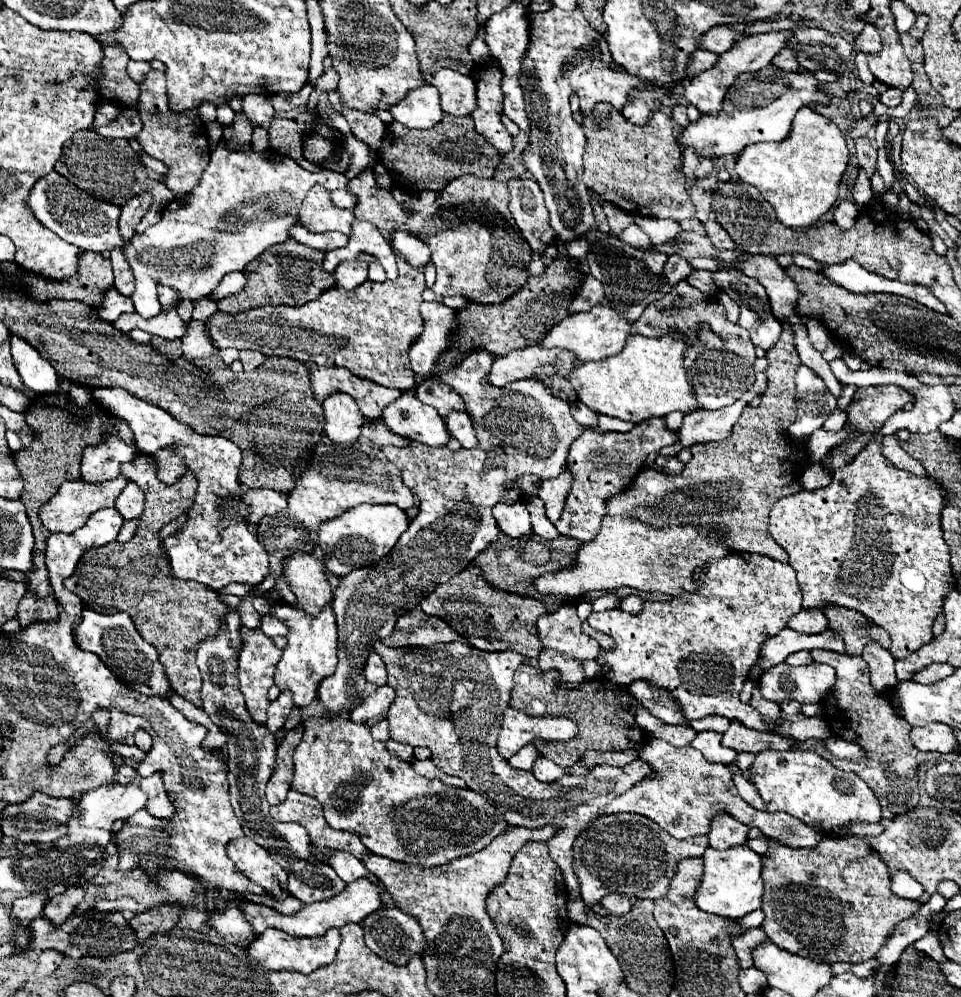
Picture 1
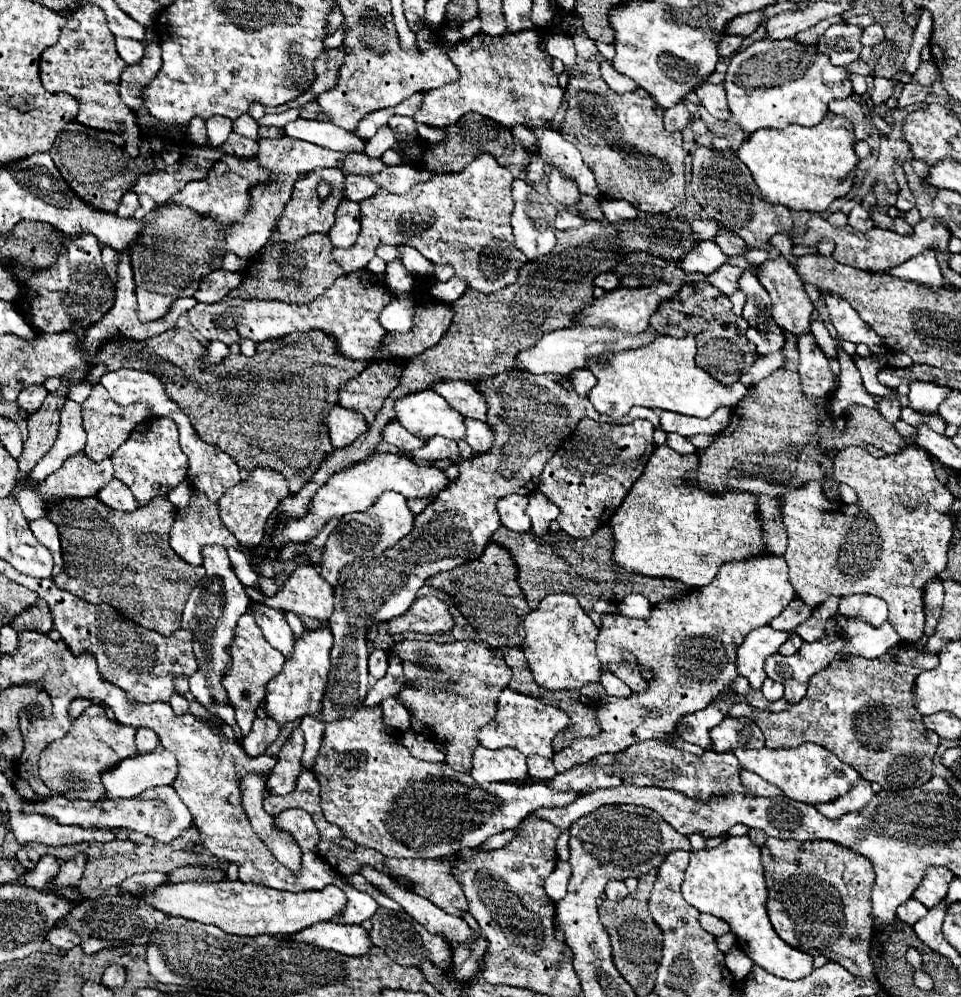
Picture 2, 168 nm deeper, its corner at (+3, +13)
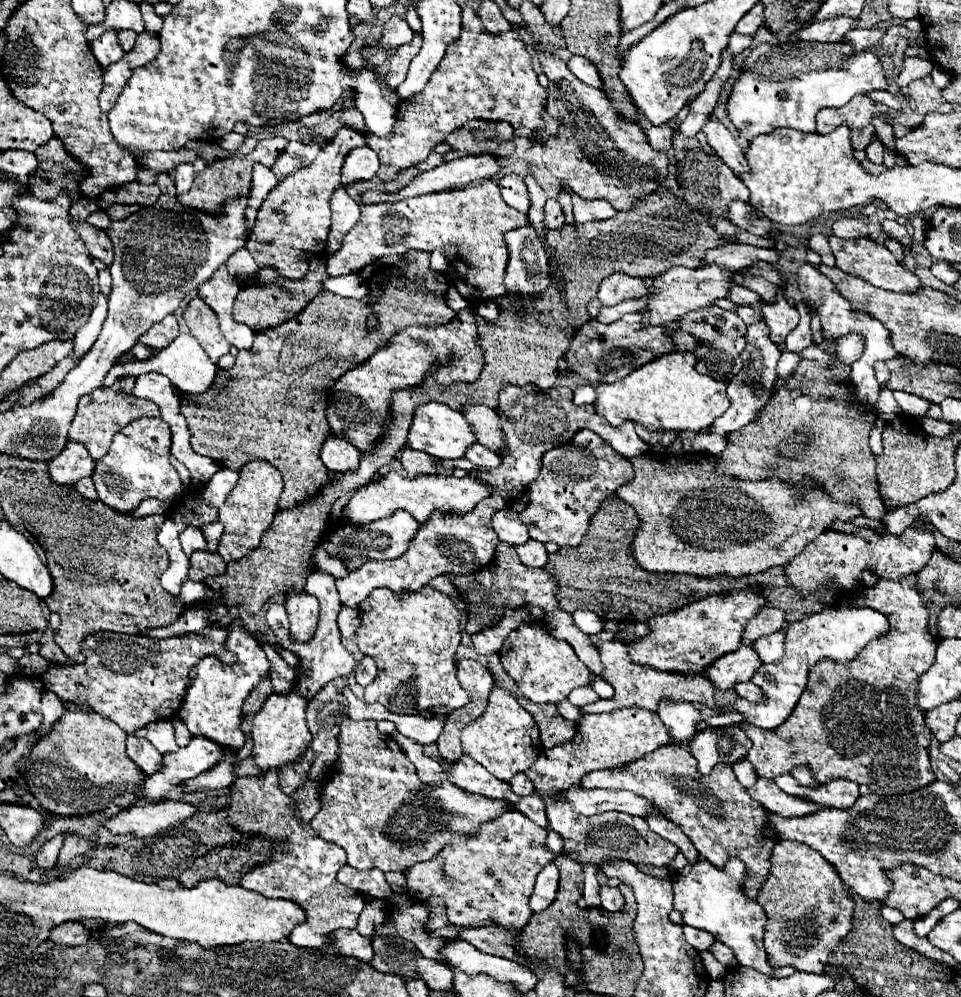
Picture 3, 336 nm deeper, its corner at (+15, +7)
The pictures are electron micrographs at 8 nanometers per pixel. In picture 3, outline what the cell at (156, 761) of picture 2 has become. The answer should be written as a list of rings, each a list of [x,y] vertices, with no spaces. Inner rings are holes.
[[[193,736],[189,746],[179,748],[173,754],[165,754],[163,756],[165,764],[161,772],[145,776],[143,788],[137,792],[141,792],[143,798],[161,800],[163,796],[169,794],[169,790],[175,790],[185,780],[211,770],[221,760],[223,760],[223,746],[205,736]]]

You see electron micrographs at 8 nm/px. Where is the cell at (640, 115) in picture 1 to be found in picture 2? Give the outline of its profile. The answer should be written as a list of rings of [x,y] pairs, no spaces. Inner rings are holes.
[[[609,62],[601,64],[601,76],[609,84],[609,88],[617,94],[627,94],[627,92],[637,90],[637,84],[631,78],[625,78],[625,74],[619,74],[617,70],[613,70],[613,66]]]

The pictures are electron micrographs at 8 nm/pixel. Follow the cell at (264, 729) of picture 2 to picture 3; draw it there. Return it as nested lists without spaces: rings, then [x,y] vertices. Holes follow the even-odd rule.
[[[235,750],[233,756],[229,756],[229,760],[221,760],[221,764],[217,764],[217,768],[211,768],[209,772],[193,778],[193,780],[185,780],[183,788],[185,792],[201,792],[201,790],[221,790],[233,784],[235,780],[235,770],[233,770],[233,760],[235,760]]]

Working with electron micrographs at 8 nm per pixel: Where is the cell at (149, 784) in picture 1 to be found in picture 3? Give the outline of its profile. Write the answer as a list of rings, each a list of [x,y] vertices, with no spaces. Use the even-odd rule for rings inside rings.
[[[165,800],[159,804],[147,806],[131,806],[131,810],[121,810],[111,820],[103,822],[107,830],[113,834],[131,834],[137,838],[149,838],[157,832],[163,832],[171,824],[177,824],[189,816],[193,816],[197,808],[185,802]]]

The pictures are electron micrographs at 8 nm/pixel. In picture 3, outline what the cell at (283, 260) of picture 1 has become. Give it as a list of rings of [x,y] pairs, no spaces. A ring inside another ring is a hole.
[[[313,256],[309,266],[311,266],[309,274],[301,280],[289,280],[289,278],[277,276],[277,272],[273,272],[273,268],[259,270],[259,278],[271,280],[271,282],[257,284],[257,286],[243,286],[237,300],[235,300],[235,306],[233,306],[233,318],[241,324],[247,324],[255,332],[265,332],[269,328],[277,328],[283,322],[295,318],[321,292],[321,288],[323,288],[321,282],[327,278],[323,260]]]

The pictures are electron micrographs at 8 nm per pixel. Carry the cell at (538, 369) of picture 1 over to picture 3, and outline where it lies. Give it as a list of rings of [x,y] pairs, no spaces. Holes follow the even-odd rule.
[[[631,312],[619,318],[613,324],[601,324],[597,320],[589,320],[583,328],[573,336],[569,350],[565,352],[565,360],[569,362],[569,372],[565,376],[579,376],[597,382],[615,382],[641,368],[643,364],[677,352],[671,336],[679,328],[677,322],[667,322],[661,326],[645,326],[641,312]]]

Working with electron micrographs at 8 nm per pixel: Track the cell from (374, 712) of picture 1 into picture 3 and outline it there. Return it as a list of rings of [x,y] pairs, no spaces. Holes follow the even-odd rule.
[[[423,586],[415,592],[409,592],[407,596],[399,596],[389,588],[375,588],[359,604],[359,618],[361,626],[355,632],[355,642],[363,654],[371,656],[377,662],[379,668],[377,678],[365,688],[365,702],[379,702],[395,714],[421,714],[423,710],[439,704],[461,708],[469,702],[467,692],[461,688],[457,680],[455,652],[461,642],[461,614],[455,608],[451,596],[431,586]]]

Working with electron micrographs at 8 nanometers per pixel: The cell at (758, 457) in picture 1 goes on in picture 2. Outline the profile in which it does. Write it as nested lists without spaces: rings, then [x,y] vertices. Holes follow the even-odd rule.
[[[785,334],[781,354],[785,356],[783,368],[749,388],[745,398],[739,402],[739,416],[733,418],[731,430],[715,436],[707,448],[699,448],[695,452],[699,462],[689,474],[693,484],[697,482],[697,486],[705,492],[753,494],[759,502],[757,520],[763,530],[763,544],[777,556],[781,556],[787,548],[787,534],[781,526],[781,514],[777,514],[777,498],[781,494],[787,494],[805,482],[817,480],[821,482],[825,494],[837,498],[837,492],[823,482],[823,472],[831,476],[835,452],[853,444],[873,444],[885,454],[899,454],[905,448],[905,440],[897,434],[895,426],[889,424],[875,408],[867,406],[853,406],[853,410],[849,406],[843,412],[843,418],[847,420],[847,434],[835,434],[831,428],[835,414],[829,400],[809,402],[801,394],[797,376],[797,342],[793,336]]]

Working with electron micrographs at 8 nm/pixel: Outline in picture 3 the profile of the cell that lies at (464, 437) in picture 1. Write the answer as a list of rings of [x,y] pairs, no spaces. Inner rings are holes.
[[[475,444],[473,448],[469,448],[469,452],[465,454],[467,460],[475,462],[481,468],[497,468],[501,464],[501,456],[497,456],[495,452],[489,452],[485,446]]]

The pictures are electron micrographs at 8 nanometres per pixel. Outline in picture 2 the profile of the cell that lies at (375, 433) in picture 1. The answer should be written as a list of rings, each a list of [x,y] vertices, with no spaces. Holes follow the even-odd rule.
[[[391,420],[389,424],[385,424],[385,428],[381,432],[381,440],[389,442],[389,444],[405,450],[405,452],[409,452],[413,448],[421,448],[425,444],[421,438],[409,434],[397,420]]]

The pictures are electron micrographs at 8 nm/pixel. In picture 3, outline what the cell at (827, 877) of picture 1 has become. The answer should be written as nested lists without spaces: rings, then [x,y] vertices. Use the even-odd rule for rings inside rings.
[[[779,840],[775,844],[771,856],[771,872],[763,884],[757,902],[767,912],[765,950],[769,964],[773,968],[791,966],[799,972],[813,972],[813,974],[823,972],[825,962],[829,962],[833,948],[843,940],[845,932],[849,932],[849,924],[853,922],[853,910],[855,910],[853,898],[847,894],[847,888],[841,876],[837,874],[837,870],[819,852],[793,840]]]

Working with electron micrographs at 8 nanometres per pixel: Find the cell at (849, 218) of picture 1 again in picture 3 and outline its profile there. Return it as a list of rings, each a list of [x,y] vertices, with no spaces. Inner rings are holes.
[[[825,234],[813,236],[809,240],[809,246],[811,246],[811,250],[815,250],[821,256],[821,260],[823,260],[825,266],[835,266],[835,256],[833,256],[833,252],[829,248],[829,242],[827,242],[827,236]]]

